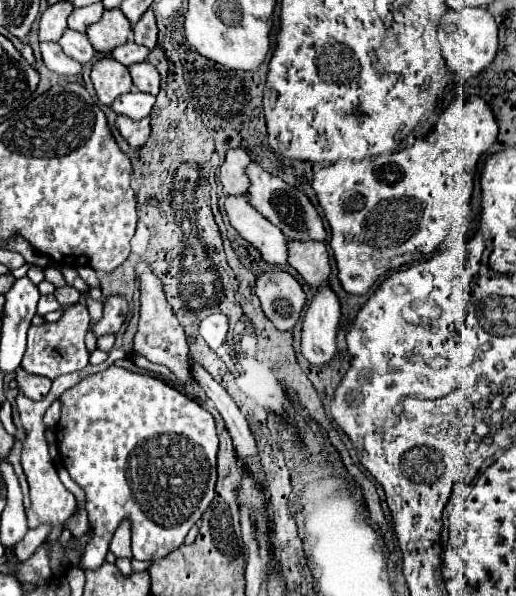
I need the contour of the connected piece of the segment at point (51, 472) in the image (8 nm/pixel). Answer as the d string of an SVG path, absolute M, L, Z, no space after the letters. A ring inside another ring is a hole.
M112 350L108 354L108 360L98 364L98 366L92 366L88 364L84 370L80 372L72 372L72 374L64 374L60 378L56 378L52 382L52 388L50 392L42 398L42 400L30 400L28 396L24 396L22 392L18 392L18 398L16 398L16 404L18 404L18 412L20 412L20 420L22 420L22 426L26 430L26 440L24 440L24 448L22 448L22 468L24 468L24 474L26 474L26 480L28 480L28 486L30 486L30 508L28 508L28 528L36 528L40 524L52 524L54 530L52 534L48 536L48 540L52 540L52 550L50 550L50 564L52 564L52 572L54 576L60 572L60 560L64 556L64 544L58 542L58 528L64 520L68 520L72 514L74 514L74 508L76 508L76 498L72 492L68 492L64 488L64 484L60 482L58 474L56 474L56 468L54 468L54 462L50 458L50 452L48 452L48 440L46 440L46 426L44 426L44 414L48 410L48 406L60 398L68 388L76 386L80 380L84 380L86 376L90 374L96 374L96 372L102 372L108 368L108 364L114 364L118 358L122 358L124 354L120 350Z

